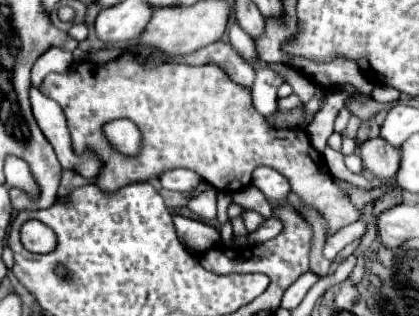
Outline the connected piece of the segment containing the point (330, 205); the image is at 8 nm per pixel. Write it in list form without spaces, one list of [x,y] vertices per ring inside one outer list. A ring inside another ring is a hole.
[[[121,56],[115,62],[105,64],[105,66],[81,62],[81,64],[73,64],[71,72],[49,74],[41,84],[41,92],[63,108],[63,114],[67,118],[67,128],[71,132],[73,152],[81,156],[87,150],[91,150],[101,160],[101,172],[97,174],[95,184],[107,194],[117,192],[119,188],[133,184],[133,182],[159,178],[163,172],[173,170],[173,168],[193,170],[205,182],[213,184],[217,190],[237,192],[251,184],[251,176],[255,168],[269,166],[269,168],[279,170],[279,174],[283,174],[289,180],[291,190],[299,196],[299,200],[305,206],[311,206],[323,214],[327,222],[327,232],[325,232],[327,236],[359,220],[359,210],[349,202],[345,192],[341,192],[339,186],[333,182],[323,154],[317,154],[313,150],[313,158],[311,158],[311,143],[306,130],[271,128],[265,122],[265,118],[253,108],[251,92],[247,88],[233,84],[225,76],[225,72],[221,72],[221,68],[217,68],[215,64],[205,64],[205,66],[163,64],[155,70],[147,70],[131,56]],[[115,118],[129,118],[141,128],[145,148],[135,160],[127,160],[123,156],[117,156],[115,152],[107,152],[107,144],[103,142],[103,136],[101,136],[101,126]]]

